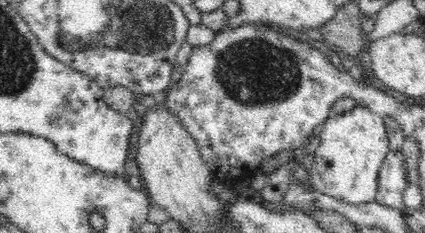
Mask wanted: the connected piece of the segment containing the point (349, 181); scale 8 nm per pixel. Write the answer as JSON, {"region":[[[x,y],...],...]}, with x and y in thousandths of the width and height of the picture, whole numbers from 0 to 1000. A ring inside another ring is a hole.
{"region":[[[840,451],[821,476],[769,506],[751,588],[755,618],[725,704],[734,803],[751,828],[831,880],[882,858],[889,734],[918,652],[904,511],[868,464]]]}

